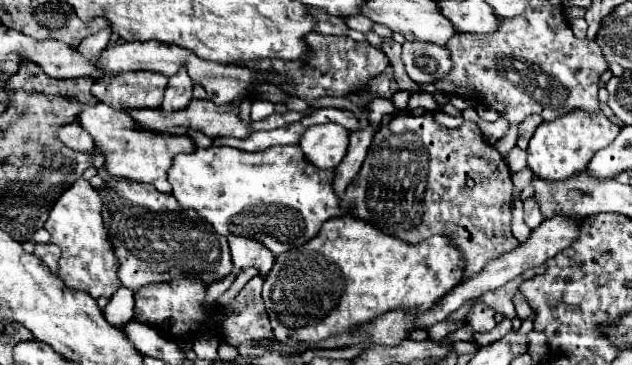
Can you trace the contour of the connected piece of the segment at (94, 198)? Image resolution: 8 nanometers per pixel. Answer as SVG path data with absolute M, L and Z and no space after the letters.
M79 177L51 207L45 229L51 233L51 243L61 247L59 277L71 289L89 293L103 309L111 295L121 287L117 281L117 257L105 237L101 219L101 197L85 177Z

